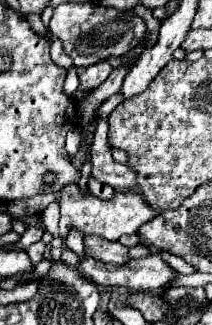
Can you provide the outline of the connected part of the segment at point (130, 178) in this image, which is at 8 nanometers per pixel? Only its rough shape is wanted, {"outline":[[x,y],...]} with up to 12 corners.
{"outline":[[107,118],[93,134],[91,176],[117,192],[137,188],[137,174],[117,164]]}

